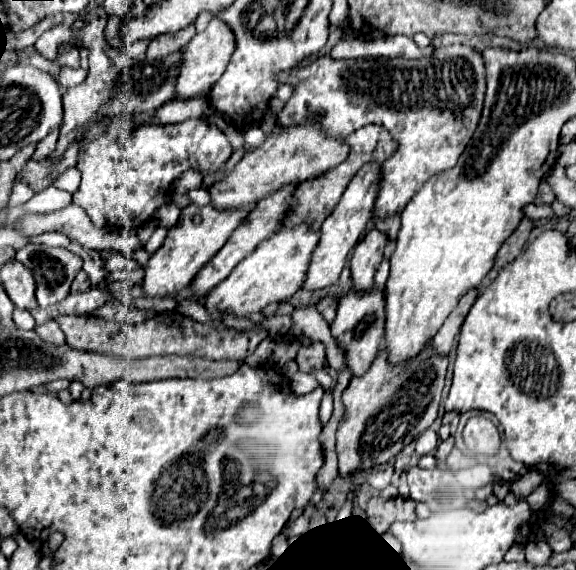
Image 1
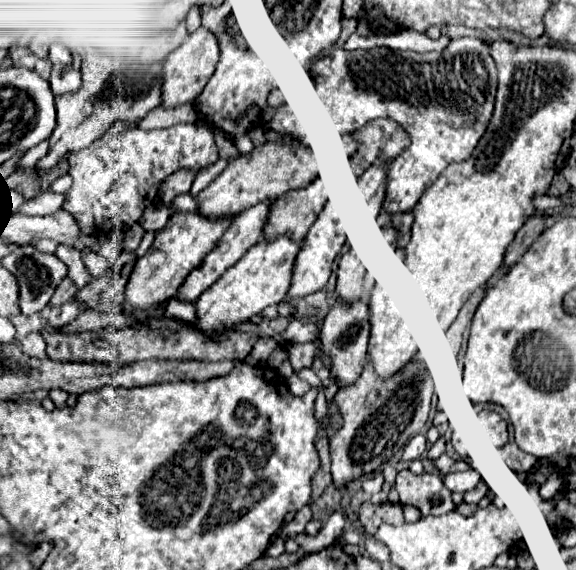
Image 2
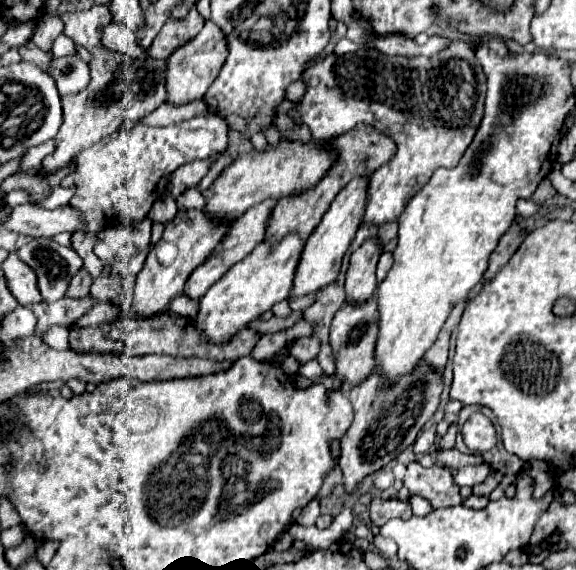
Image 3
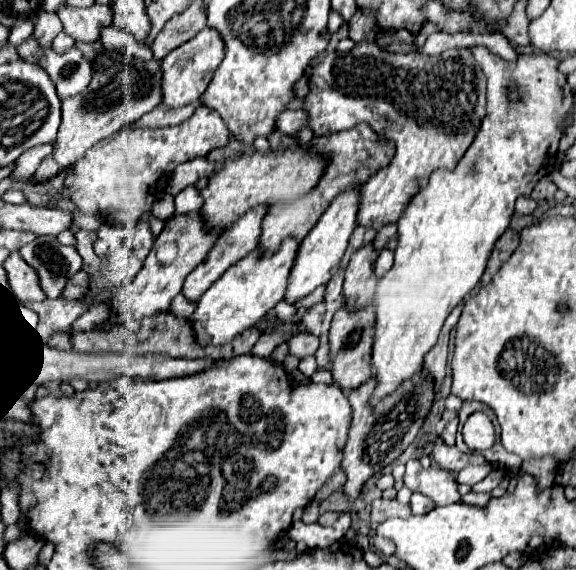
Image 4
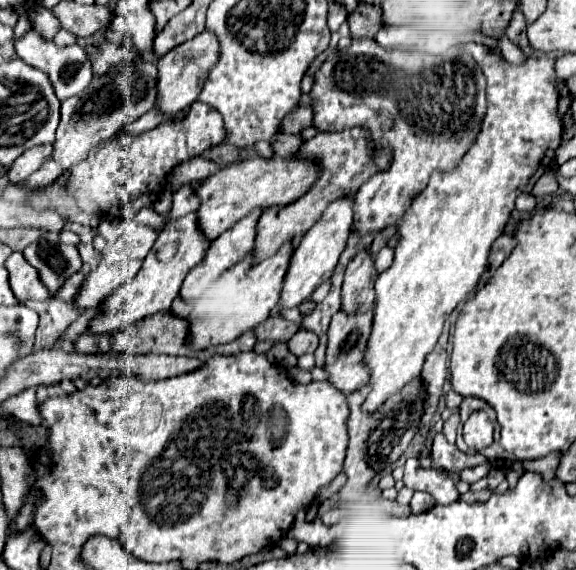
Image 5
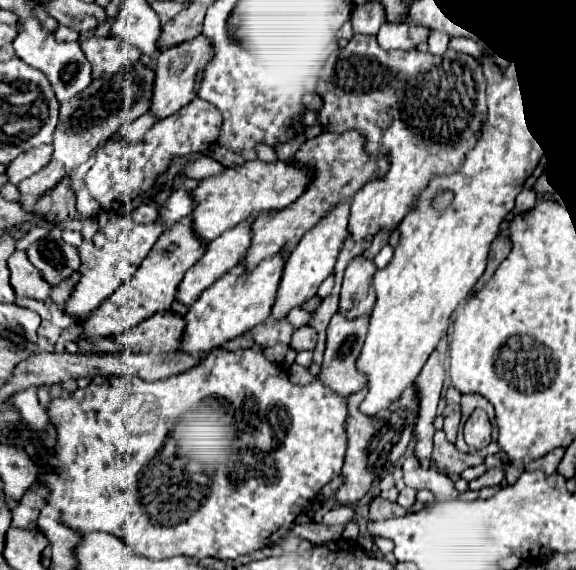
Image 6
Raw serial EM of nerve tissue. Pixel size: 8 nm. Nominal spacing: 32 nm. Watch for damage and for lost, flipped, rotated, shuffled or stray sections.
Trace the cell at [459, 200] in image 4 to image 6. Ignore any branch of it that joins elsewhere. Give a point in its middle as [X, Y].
[442, 255]

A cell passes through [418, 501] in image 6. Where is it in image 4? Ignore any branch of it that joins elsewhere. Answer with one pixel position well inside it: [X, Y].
[420, 505]

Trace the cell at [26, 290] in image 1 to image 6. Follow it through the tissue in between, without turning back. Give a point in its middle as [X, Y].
[25, 282]

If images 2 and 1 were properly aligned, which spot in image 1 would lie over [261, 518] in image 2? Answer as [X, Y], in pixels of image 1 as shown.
[266, 515]

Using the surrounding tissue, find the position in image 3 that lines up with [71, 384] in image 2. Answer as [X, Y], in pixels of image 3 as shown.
[89, 375]

